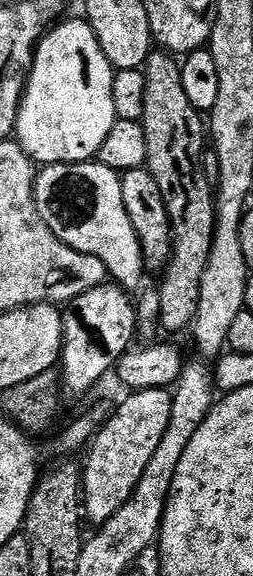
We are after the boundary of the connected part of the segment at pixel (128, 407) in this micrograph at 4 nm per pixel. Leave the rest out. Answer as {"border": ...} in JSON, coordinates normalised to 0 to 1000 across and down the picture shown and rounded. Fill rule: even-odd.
{"border":[[[656,674],[565,675],[498,688],[447,722],[395,736],[344,776],[352,799],[328,804],[328,894],[368,911],[419,908],[502,877],[502,863],[534,856],[534,842],[549,842],[581,800],[613,793],[621,767],[660,752],[676,731],[684,686]]]}

